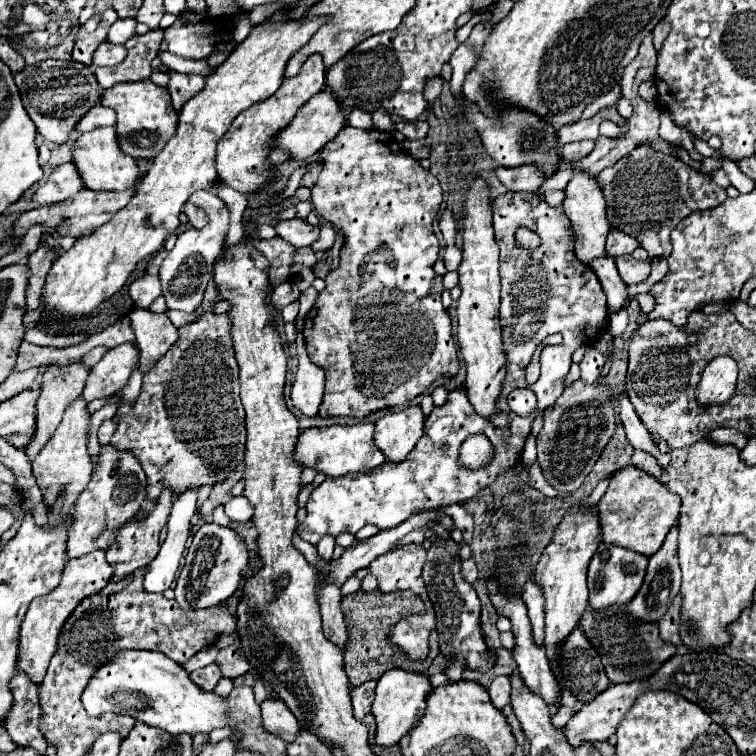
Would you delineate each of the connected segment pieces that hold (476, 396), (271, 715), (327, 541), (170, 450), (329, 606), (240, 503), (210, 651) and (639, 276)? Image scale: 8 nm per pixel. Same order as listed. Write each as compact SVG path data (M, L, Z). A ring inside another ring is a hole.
M474 179L468 201L464 203L464 259L458 269L462 295L458 299L458 343L466 361L466 391L474 411L490 419L498 429L508 433L508 415L500 413L496 401L502 393L506 377L506 353L502 345L502 329L498 323L500 307L500 277L498 277L498 245L492 231L492 209L488 201L488 185L482 179Z
M266 699L260 707L262 707L264 729L268 729L270 733L278 735L286 743L296 741L296 737L298 737L298 733L302 729L298 725L296 717L292 715L292 711L284 705L284 701L280 701L280 699Z
M324 537L318 545L318 555L322 557L322 561L332 561L332 553L334 553L334 547L336 547L336 543L334 543L334 539L332 537Z
M214 281L208 283L206 297L202 303L202 319L180 329L178 341L168 349L156 365L144 373L144 383L140 395L134 403L122 399L114 419L116 431L112 435L110 445L116 451L132 451L138 457L146 477L146 499L156 503L162 489L172 489L174 495L184 489L200 489L204 485L216 485L226 479L226 475L244 459L246 445L246 425L244 425L244 407L238 395L238 365L232 351L230 339L230 321L228 315L212 313L212 299L216 297Z
M328 583L328 585L320 587L318 595L320 595L318 603L320 603L320 617L322 617L324 635L344 651L344 647L348 643L348 631L344 625L342 609L340 609L342 593L334 583Z
M232 497L232 499L228 499L224 503L224 511L230 517L230 521L238 521L238 523L250 521L252 513L254 513L252 503L246 497Z
M212 645L212 647L208 647L208 649L202 649L200 653L196 653L196 657L188 659L182 667L184 667L188 673L192 673L192 671L196 671L196 669L200 669L200 667L206 667L206 665L214 663L214 661L216 661L216 655L218 655L218 649L216 649L216 645Z
M632 255L618 257L618 259L614 259L614 261L616 261L618 273L620 273L620 277L622 277L622 281L624 281L626 285L642 283L642 281L646 281L646 277L650 275L650 263L648 263L648 261L638 261L638 259L634 259Z

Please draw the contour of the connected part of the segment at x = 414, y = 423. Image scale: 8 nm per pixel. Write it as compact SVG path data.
M410 407L400 413L384 415L374 425L376 447L388 461L400 463L424 435L424 415L420 407Z

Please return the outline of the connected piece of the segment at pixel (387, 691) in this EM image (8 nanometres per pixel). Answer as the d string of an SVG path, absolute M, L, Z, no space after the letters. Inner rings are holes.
M390 669L378 679L376 697L372 703L372 715L376 719L376 745L392 747L396 745L424 715L426 697L432 691L428 677L422 673L406 673L402 669Z

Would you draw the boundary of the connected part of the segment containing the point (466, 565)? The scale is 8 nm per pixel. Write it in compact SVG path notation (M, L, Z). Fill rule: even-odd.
M470 557L466 561L462 561L462 575L468 583L474 583L476 577L478 577L478 567L476 567L476 561Z

